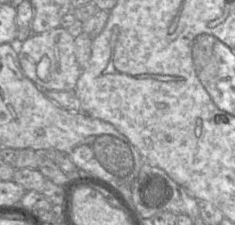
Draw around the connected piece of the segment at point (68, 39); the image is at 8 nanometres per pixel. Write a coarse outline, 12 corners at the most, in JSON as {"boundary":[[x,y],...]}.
{"boundary":[[75,31],[18,44],[24,74],[43,91],[74,91]]}

